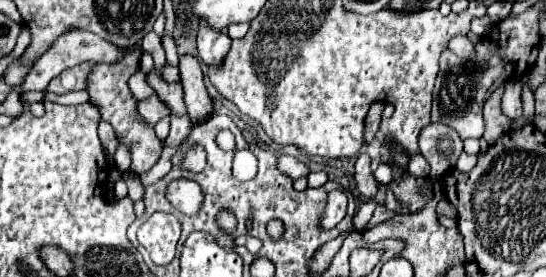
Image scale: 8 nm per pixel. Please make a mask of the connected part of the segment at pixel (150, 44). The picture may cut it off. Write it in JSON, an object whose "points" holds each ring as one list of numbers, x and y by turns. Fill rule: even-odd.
{"points":[[148,32,140,44,142,50,148,50,154,56,154,72,162,78,162,68,166,66,166,58,164,58,164,48,160,38,156,36,156,32]]}

